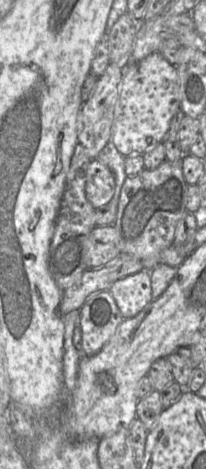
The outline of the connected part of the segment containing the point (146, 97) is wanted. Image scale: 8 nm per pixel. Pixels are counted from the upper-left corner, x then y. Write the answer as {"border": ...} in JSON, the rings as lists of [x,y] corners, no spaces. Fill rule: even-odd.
{"border":[[[159,52],[123,68],[119,96],[111,127],[111,141],[124,157],[144,154],[163,143],[173,116],[180,110],[181,90],[176,67]]]}

